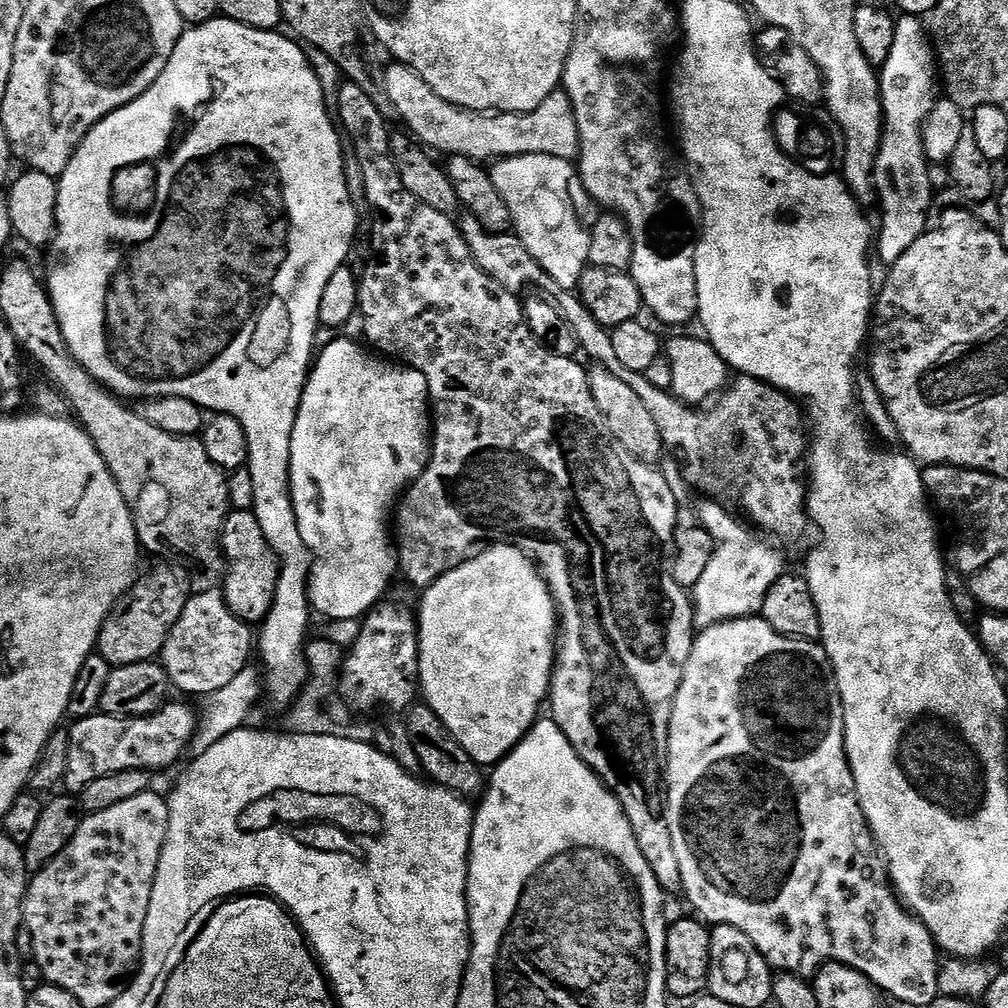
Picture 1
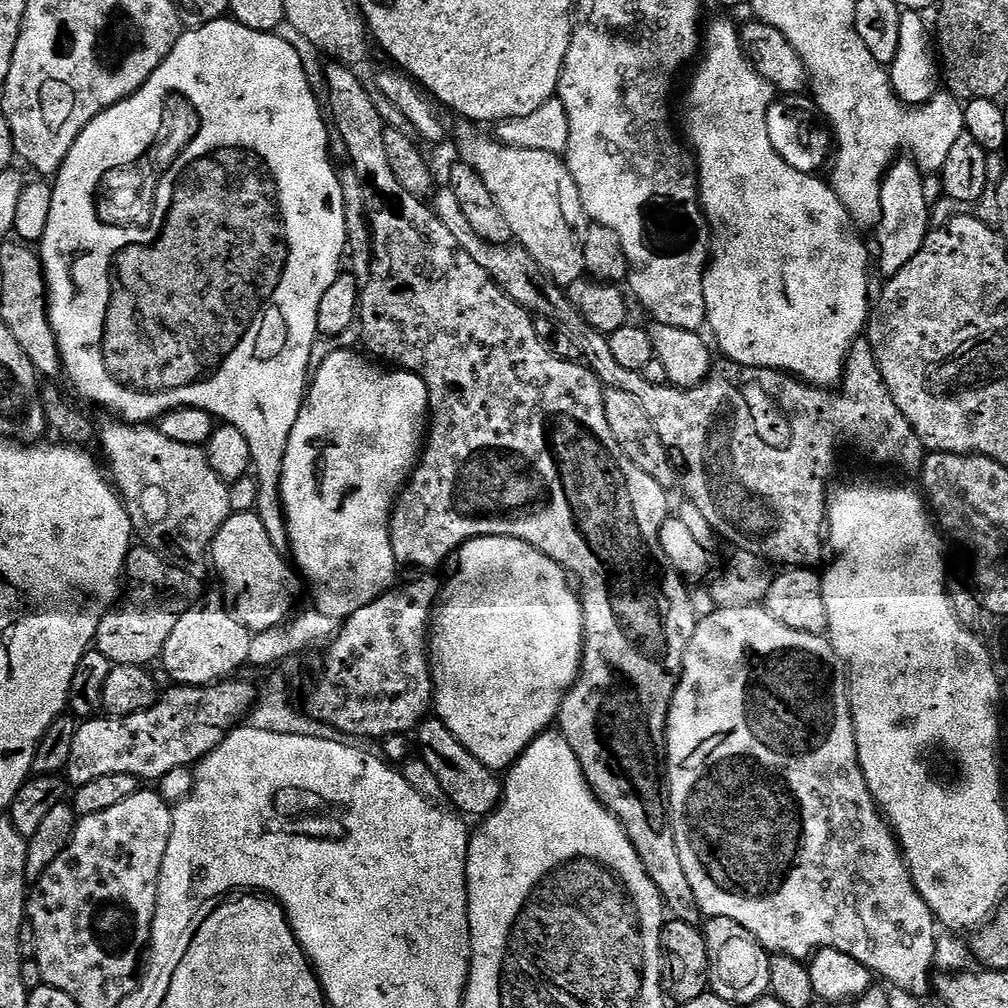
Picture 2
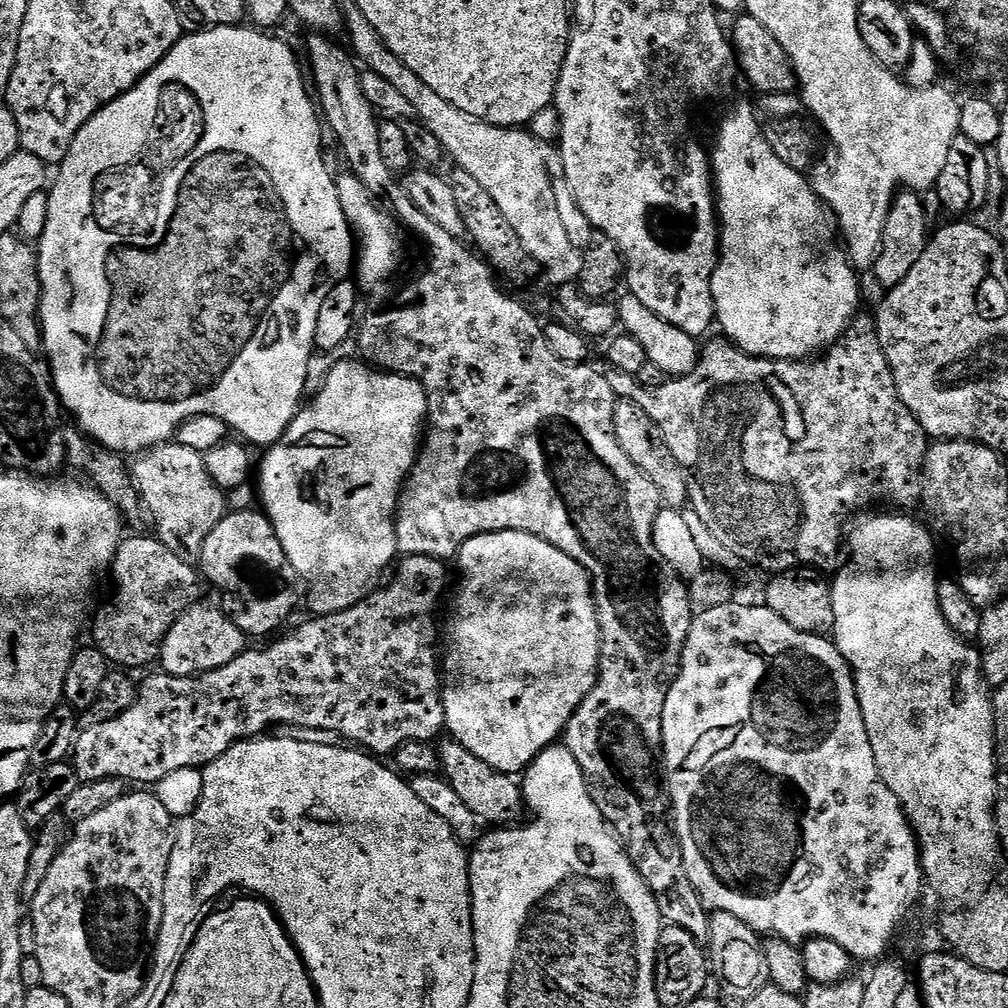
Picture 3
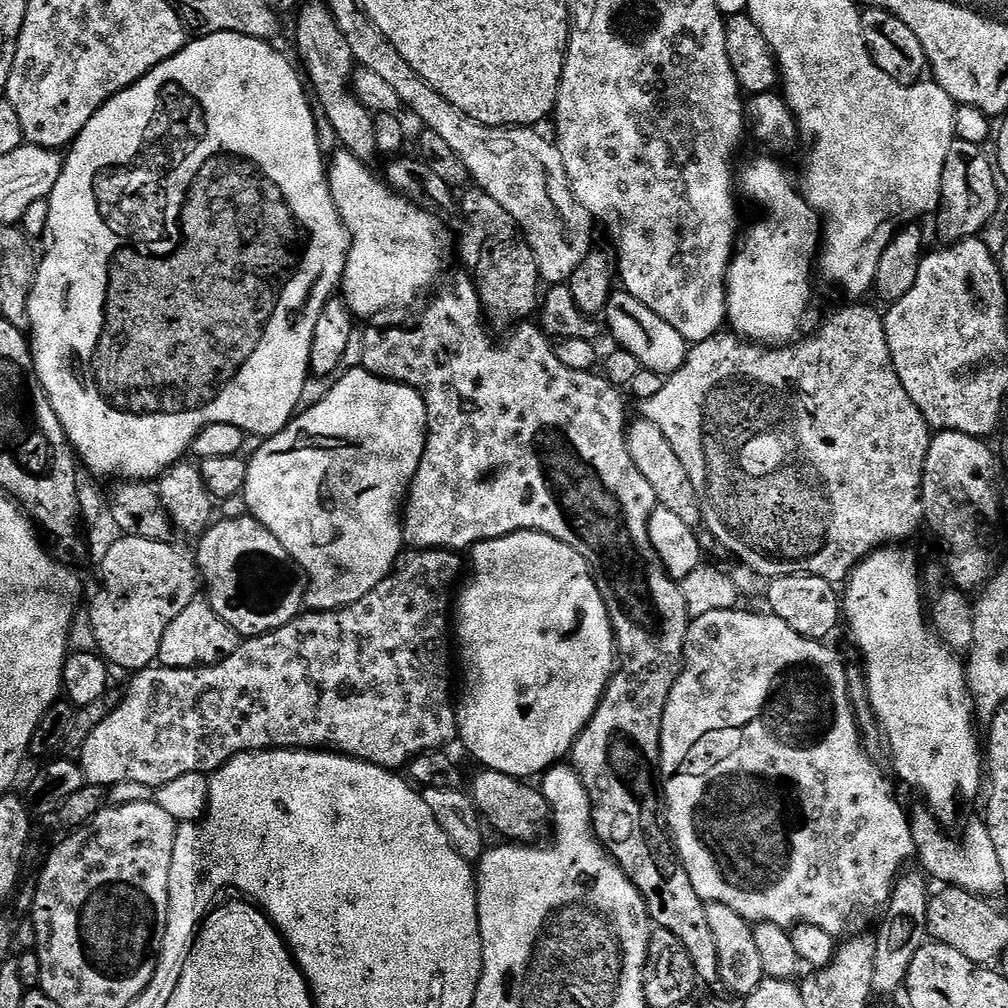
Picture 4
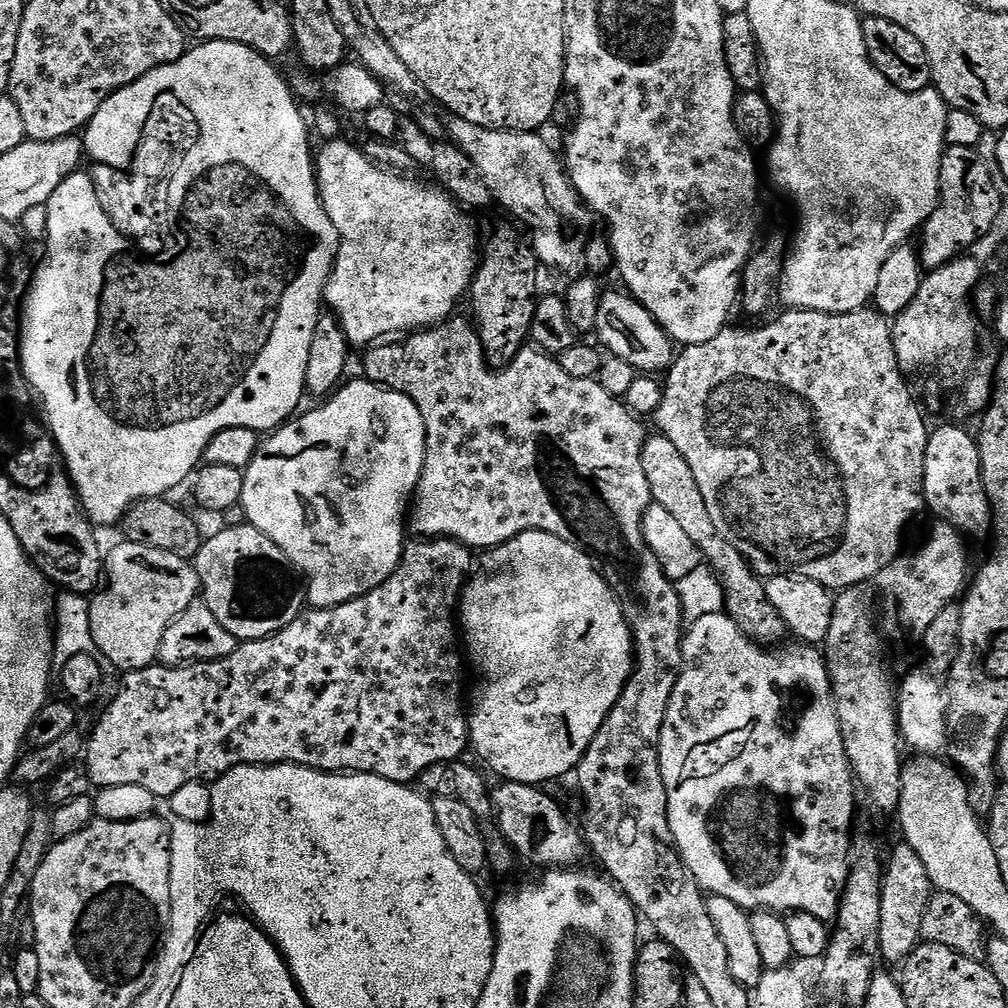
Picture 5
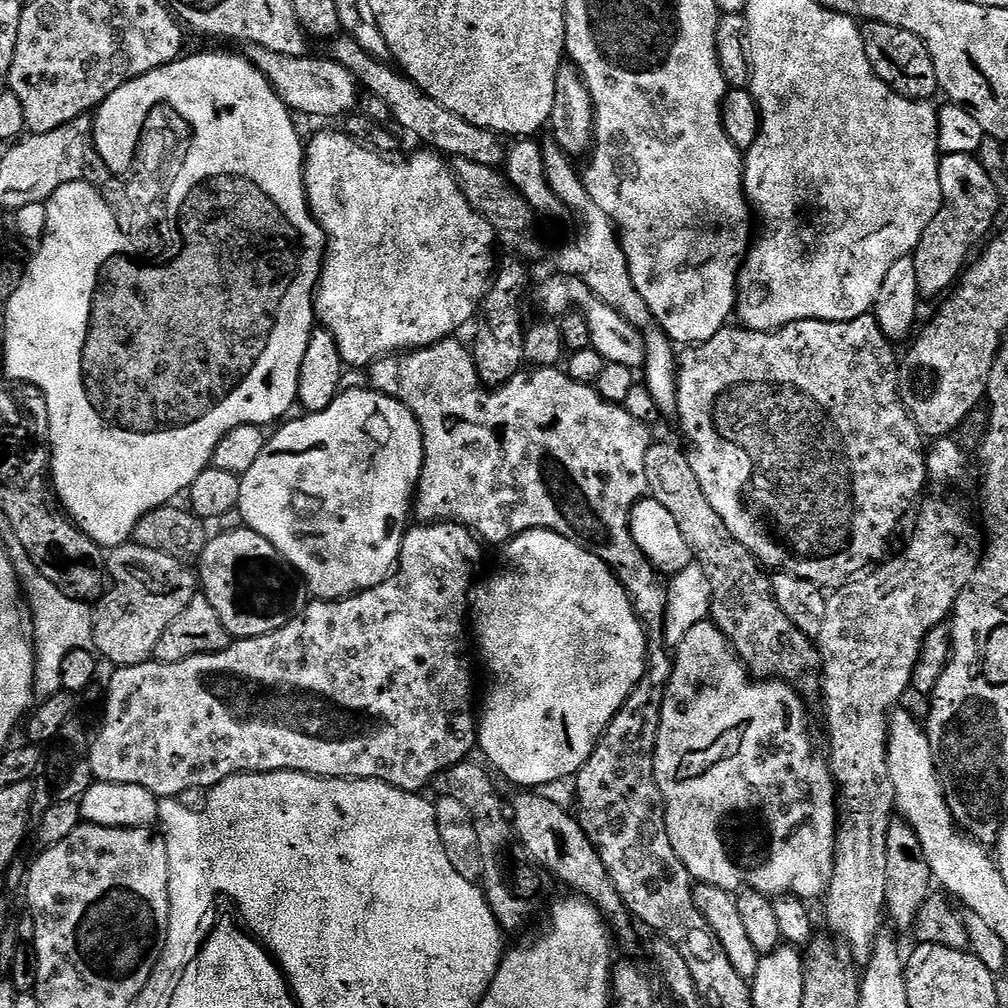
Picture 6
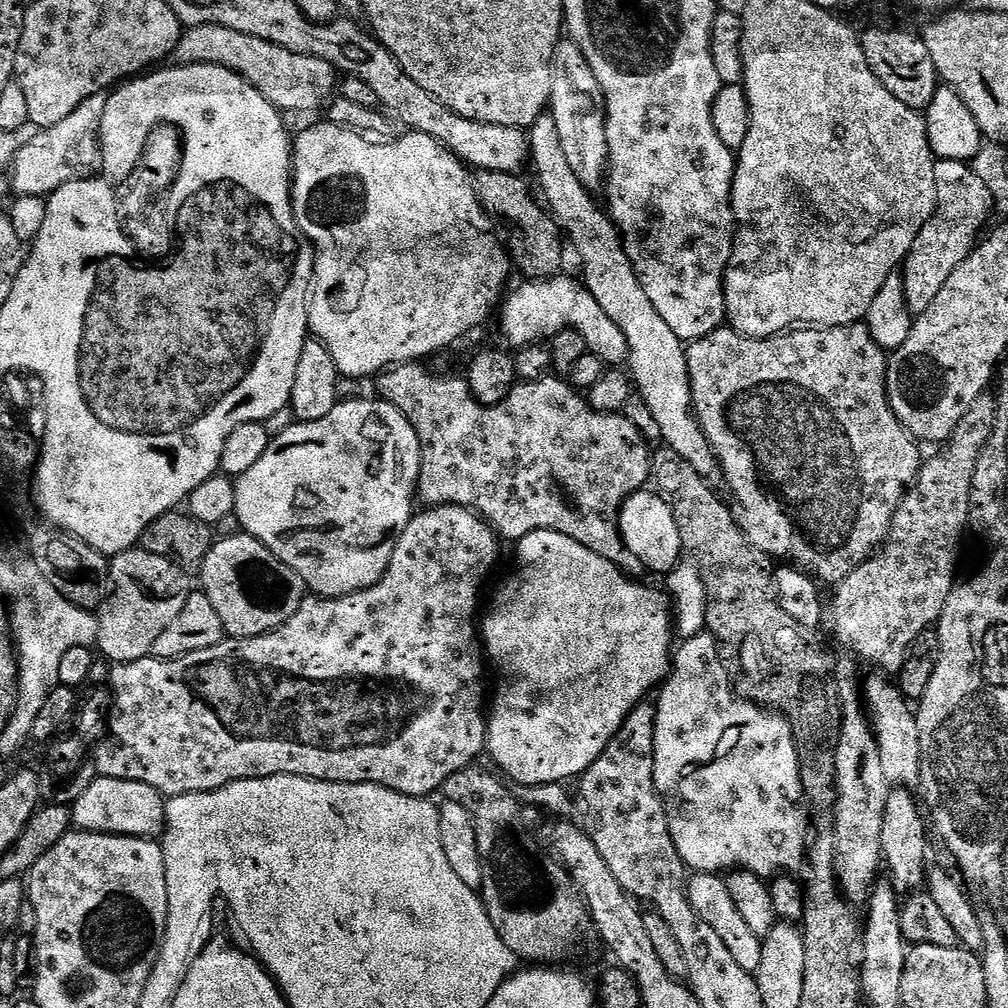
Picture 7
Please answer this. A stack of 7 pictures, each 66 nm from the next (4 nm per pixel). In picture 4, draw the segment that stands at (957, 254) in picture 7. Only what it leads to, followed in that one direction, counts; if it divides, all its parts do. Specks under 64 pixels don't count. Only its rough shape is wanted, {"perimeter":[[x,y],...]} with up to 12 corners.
{"perimeter":[[952,141],[941,241],[979,237],[1001,211],[981,145]]}

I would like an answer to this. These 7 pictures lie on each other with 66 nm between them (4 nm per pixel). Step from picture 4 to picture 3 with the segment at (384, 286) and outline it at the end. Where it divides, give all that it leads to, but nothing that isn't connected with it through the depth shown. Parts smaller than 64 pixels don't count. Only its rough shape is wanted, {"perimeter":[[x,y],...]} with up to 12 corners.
{"perimeter":[[351,174],[336,176],[338,202],[358,252],[361,285],[400,268],[397,221]]}

